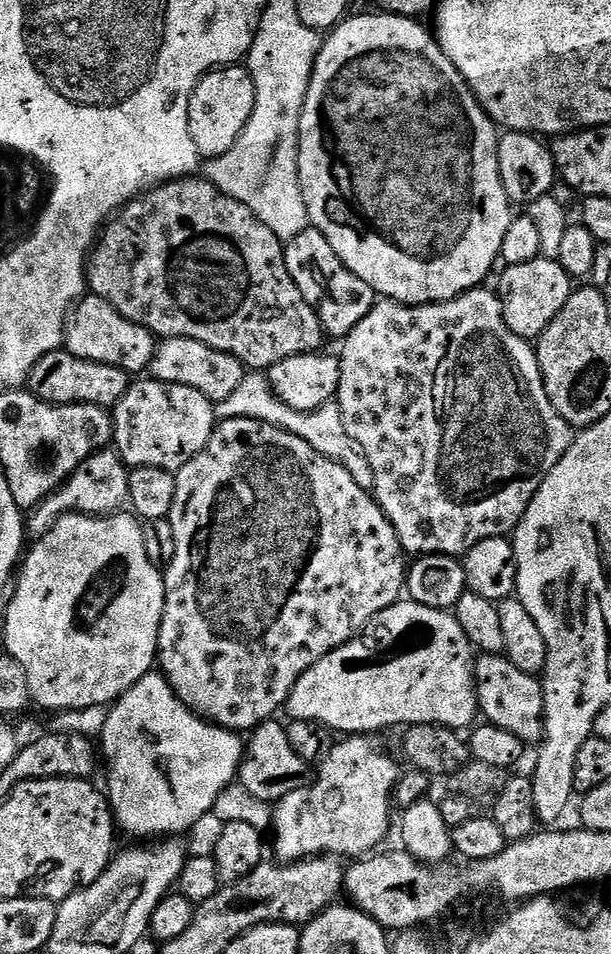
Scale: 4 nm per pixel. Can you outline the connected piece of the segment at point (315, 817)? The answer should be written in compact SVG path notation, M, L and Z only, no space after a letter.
M352 734L339 744L333 743L328 755L319 761L312 784L299 786L274 804L274 833L276 832L276 856L280 862L306 860L313 856L338 856L360 858L373 850L388 836L388 811L394 808L396 783L401 769L396 760L384 752L384 744L376 734Z

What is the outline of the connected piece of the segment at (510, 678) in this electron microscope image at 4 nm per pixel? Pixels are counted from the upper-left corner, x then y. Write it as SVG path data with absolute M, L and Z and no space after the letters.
M480 654L474 660L476 703L483 719L518 734L525 745L536 746L544 739L544 686L537 677L514 666L503 654Z

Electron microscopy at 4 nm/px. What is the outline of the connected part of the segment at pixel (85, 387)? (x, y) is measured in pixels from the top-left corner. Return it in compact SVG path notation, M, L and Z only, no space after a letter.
M57 350L38 358L26 381L27 391L48 404L93 404L105 410L116 405L129 386L129 373L118 366L83 360L66 350Z

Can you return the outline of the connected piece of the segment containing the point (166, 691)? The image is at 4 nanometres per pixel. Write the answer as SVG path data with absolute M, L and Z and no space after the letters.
M156 670L143 676L108 708L106 726L98 740L104 743L105 758L112 760L108 764L106 795L115 823L121 833L148 836L144 838L182 834L180 832L202 819L207 812L211 813L221 790L237 779L246 749L245 741L237 733L210 724L190 711Z

